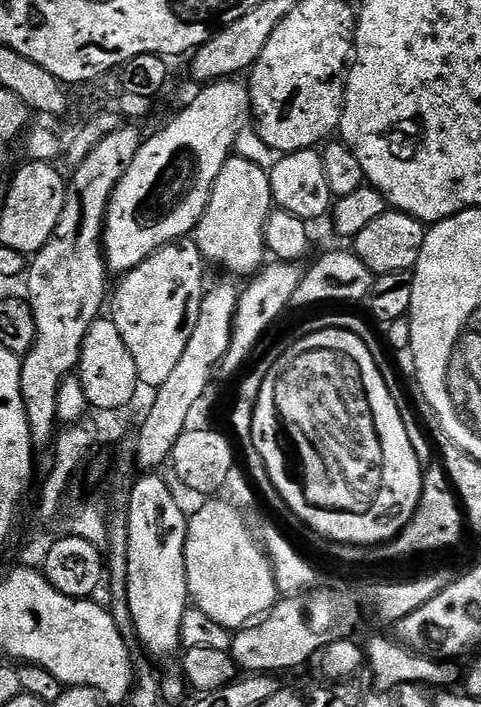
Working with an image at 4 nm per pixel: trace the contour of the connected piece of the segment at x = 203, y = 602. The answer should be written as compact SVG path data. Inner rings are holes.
M212 498L204 504L196 513L191 513L186 534L186 578L188 579L188 595L191 603L210 622L229 630L239 630L248 627L249 624L259 621L260 617L276 605L278 589L276 587L276 575L272 570L268 553L262 547L261 541L252 537L244 516L232 504L224 500Z

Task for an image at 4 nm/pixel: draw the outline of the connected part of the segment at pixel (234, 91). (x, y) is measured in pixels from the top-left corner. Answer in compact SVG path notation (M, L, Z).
M226 79L205 83L201 87L204 89L165 128L158 129L152 137L148 136L143 141L133 160L128 163L128 168L109 198L104 218L103 255L109 273L123 274L134 270L162 246L191 237L195 233L208 205L214 182L224 163L233 155L236 135L250 112L247 83L232 83L236 82Z

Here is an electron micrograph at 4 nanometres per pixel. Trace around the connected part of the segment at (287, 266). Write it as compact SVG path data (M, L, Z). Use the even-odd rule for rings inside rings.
M268 262L254 278L247 281L248 289L245 287L238 298L236 320L232 323L232 341L228 353L220 363L219 375L232 376L245 367L244 359L255 350L256 343L264 336L264 331L283 314L284 307L292 304L294 290L304 277L300 267L296 262Z

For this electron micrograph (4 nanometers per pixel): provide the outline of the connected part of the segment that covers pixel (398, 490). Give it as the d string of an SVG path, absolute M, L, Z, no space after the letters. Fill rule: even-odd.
M325 326L321 332L312 332L301 340L296 340L273 364L267 365L268 373L262 382L262 390L258 394L258 402L254 410L254 426L252 441L262 458L264 468L268 471L268 480L278 490L284 500L284 507L293 512L304 524L309 524L314 531L333 545L350 544L353 546L383 546L389 540L395 540L406 525L412 521L422 498L425 469L420 468L420 456L412 445L412 436L404 425L404 416L388 389L389 381L380 373L370 350L362 343L358 334L350 334L345 328Z

